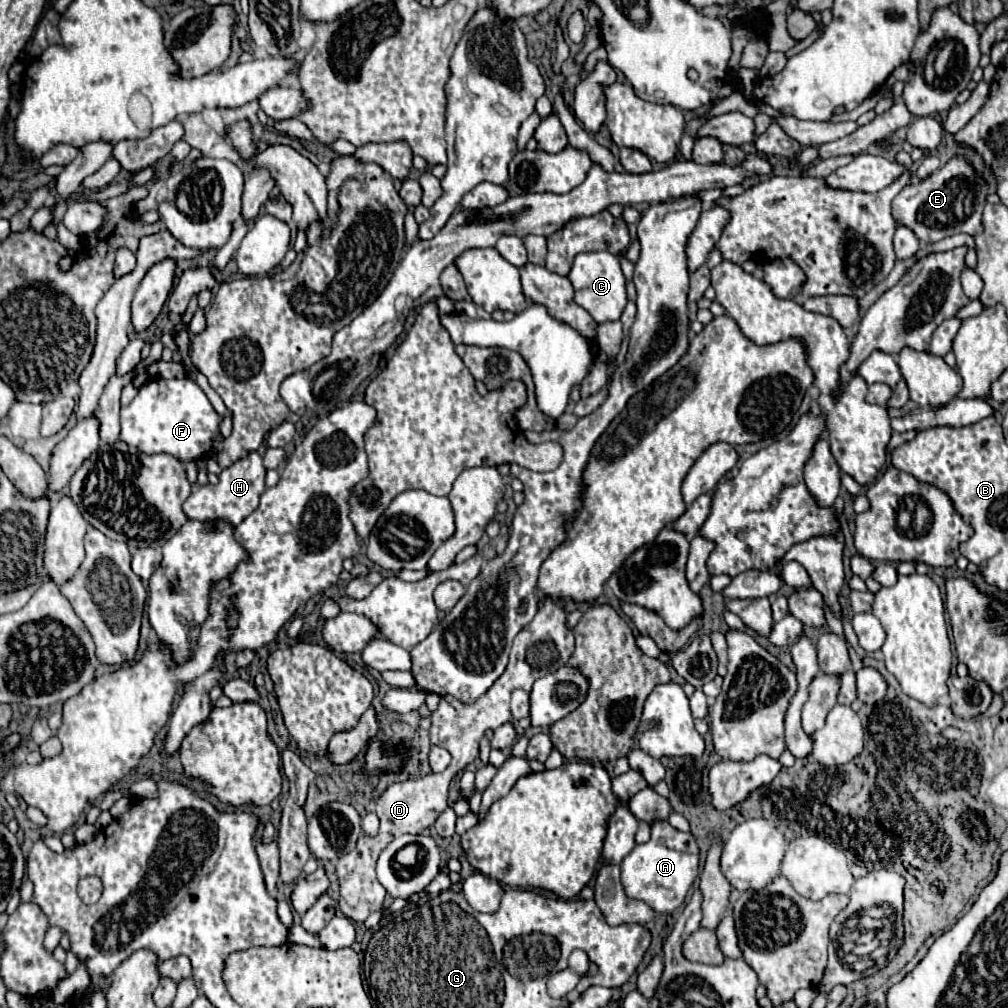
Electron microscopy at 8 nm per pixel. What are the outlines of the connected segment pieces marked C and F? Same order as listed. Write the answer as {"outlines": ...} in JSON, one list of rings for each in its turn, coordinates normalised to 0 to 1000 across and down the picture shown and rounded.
{"outlines":[[[[598,248],[598,250],[576,250],[570,254],[568,266],[563,274],[568,282],[570,288],[570,300],[578,304],[590,319],[604,319],[604,317],[614,317],[622,294],[620,294],[620,274],[616,270],[614,254]]],[[[152,375],[146,377],[136,393],[132,395],[132,399],[124,405],[120,405],[120,437],[128,442],[134,442],[136,446],[140,446],[142,450],[170,450],[172,454],[180,456],[180,458],[189,458],[189,456],[197,456],[201,452],[207,452],[211,438],[217,435],[217,421],[219,421],[219,411],[213,409],[213,405],[209,403],[207,395],[203,393],[203,389],[195,383],[195,379],[191,379],[189,375]]]]}

